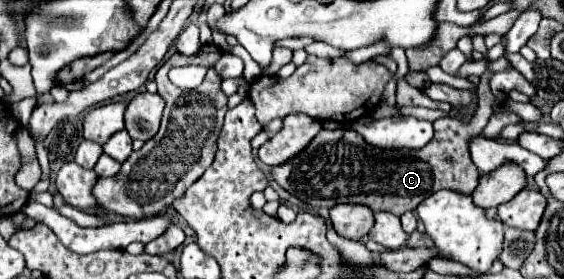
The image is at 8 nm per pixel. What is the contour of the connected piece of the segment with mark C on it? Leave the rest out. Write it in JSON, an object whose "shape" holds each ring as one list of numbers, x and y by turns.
{"shape":[[487,70,480,77,477,96,481,96,481,106,477,106,473,118,463,124,457,118,439,118,435,120,433,140,419,150,381,150,369,146,361,134,355,130,323,130,313,138,313,142,287,164,273,168,273,178,289,194,301,198,313,208,325,206,333,208,341,202,367,204,373,212,385,210,397,216,407,210,415,210,429,194,449,188,461,194,473,194,479,184,479,170,473,166,469,156,469,140,483,132,493,114,493,100,489,79,491,71]]}

